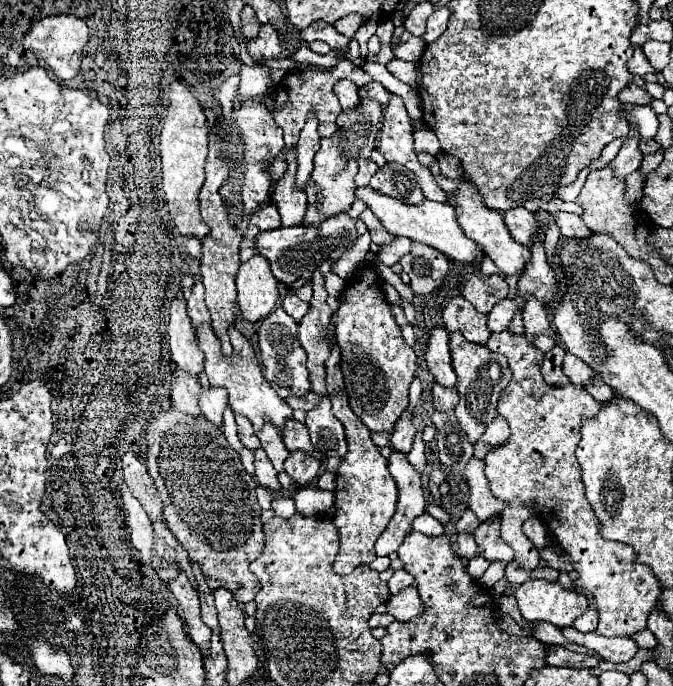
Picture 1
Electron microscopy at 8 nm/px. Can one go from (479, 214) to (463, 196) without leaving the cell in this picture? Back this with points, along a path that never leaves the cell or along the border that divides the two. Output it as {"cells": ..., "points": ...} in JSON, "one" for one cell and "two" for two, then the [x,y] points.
{"cells":"one","points":[[471,205]]}

